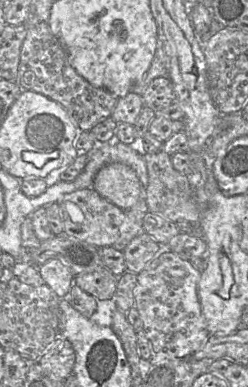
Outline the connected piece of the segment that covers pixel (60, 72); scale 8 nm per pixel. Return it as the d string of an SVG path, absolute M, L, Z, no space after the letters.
M48 22L36 23L26 30L20 53L19 85L21 92L35 91L59 103L78 131L90 131L97 123L110 117L118 99L109 91L90 84L75 71Z

